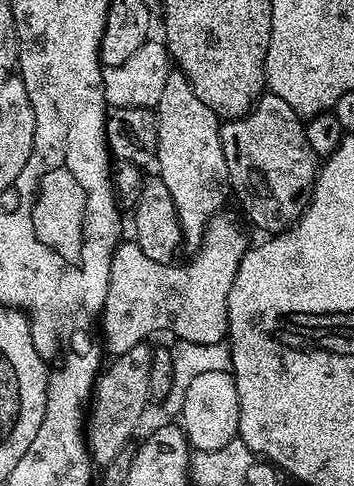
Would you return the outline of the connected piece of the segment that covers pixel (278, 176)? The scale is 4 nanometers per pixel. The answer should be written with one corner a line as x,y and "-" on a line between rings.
267,91
256,101
250,113
245,117
233,117
222,122
219,134
221,135
221,147
225,151
225,167
227,168
227,179
229,182
230,192
233,197
239,200
241,208
247,212
247,217
259,229
264,229
264,234
274,235
276,233
284,233
286,229
290,229
296,221
299,220
301,214
307,209
307,205
311,202
311,189
315,185
315,175
317,172
317,158
313,150
309,147
309,139
304,122
299,114
293,111
293,107
289,107
289,103
285,103
285,99
281,99
281,95

